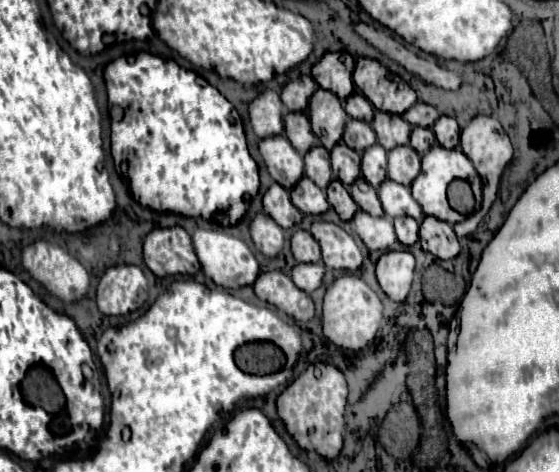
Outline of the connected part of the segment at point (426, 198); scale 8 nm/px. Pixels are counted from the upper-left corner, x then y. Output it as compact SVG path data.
M434 145L430 147L424 155L422 155L422 169L418 173L418 177L414 179L412 183L412 197L420 203L424 215L432 215L432 217L438 217L450 225L458 223L458 221L464 221L464 215L460 215L458 211L454 211L450 205L448 205L448 199L446 199L446 187L452 179L466 179L466 181L472 181L472 179L478 179L478 173L474 169L474 165L470 163L470 159L460 151L460 149L444 149L442 145Z

